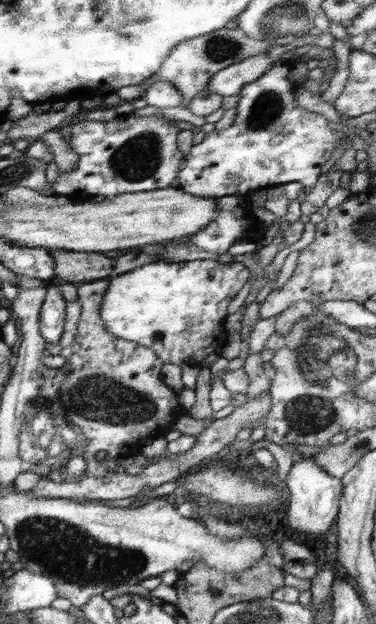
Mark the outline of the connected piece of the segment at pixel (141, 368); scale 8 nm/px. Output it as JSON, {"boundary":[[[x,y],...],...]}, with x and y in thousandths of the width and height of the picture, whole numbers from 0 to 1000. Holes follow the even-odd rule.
{"boundary":[[[290,446],[205,455],[218,495],[202,534],[213,558],[162,588],[178,599],[162,612],[162,646],[184,675],[207,681],[229,700],[226,716],[213,721],[231,748],[210,761],[213,769],[301,760],[285,739],[335,729],[340,716],[372,704],[439,699],[452,681],[495,662],[476,649],[476,630],[434,611],[434,582],[418,567],[311,540],[277,521],[266,500],[293,455]],[[261,723],[285,724],[274,739],[253,731]]]}

